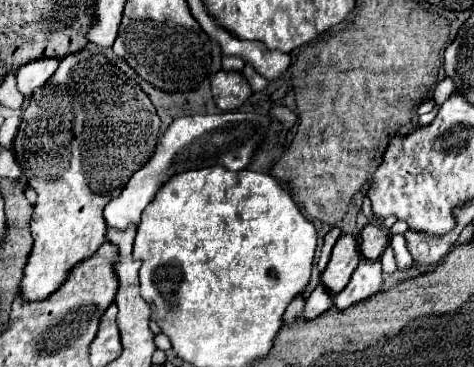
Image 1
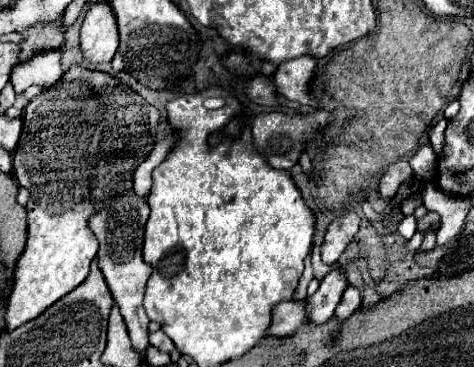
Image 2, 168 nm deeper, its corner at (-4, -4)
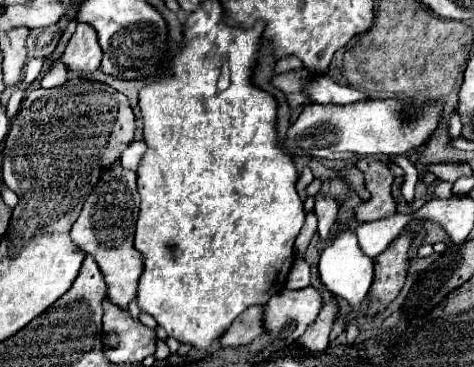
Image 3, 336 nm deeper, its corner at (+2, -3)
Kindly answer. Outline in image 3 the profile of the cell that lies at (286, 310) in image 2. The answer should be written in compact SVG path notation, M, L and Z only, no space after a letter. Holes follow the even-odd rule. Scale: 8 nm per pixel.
M253 305L245 311L245 315L237 317L229 331L221 337L221 347L237 347L237 345L249 345L257 337L265 333L265 321L263 321L263 305Z

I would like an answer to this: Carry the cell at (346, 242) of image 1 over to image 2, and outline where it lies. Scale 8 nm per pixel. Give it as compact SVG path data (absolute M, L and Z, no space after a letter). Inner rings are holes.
M333 270L331 274L325 276L319 290L307 296L305 300L307 306L311 308L311 324L323 324L333 316L345 288L347 288L347 280L341 274L341 270Z

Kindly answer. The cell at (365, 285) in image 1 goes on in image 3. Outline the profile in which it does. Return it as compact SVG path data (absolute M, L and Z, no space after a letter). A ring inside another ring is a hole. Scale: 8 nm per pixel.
M331 297L329 303L323 305L317 321L313 323L313 327L309 327L301 337L299 337L299 343L303 347L307 347L309 351L323 351L329 347L329 335L331 335L331 329L333 329L333 321L335 321L335 315L339 311L339 305L337 305L337 299Z

